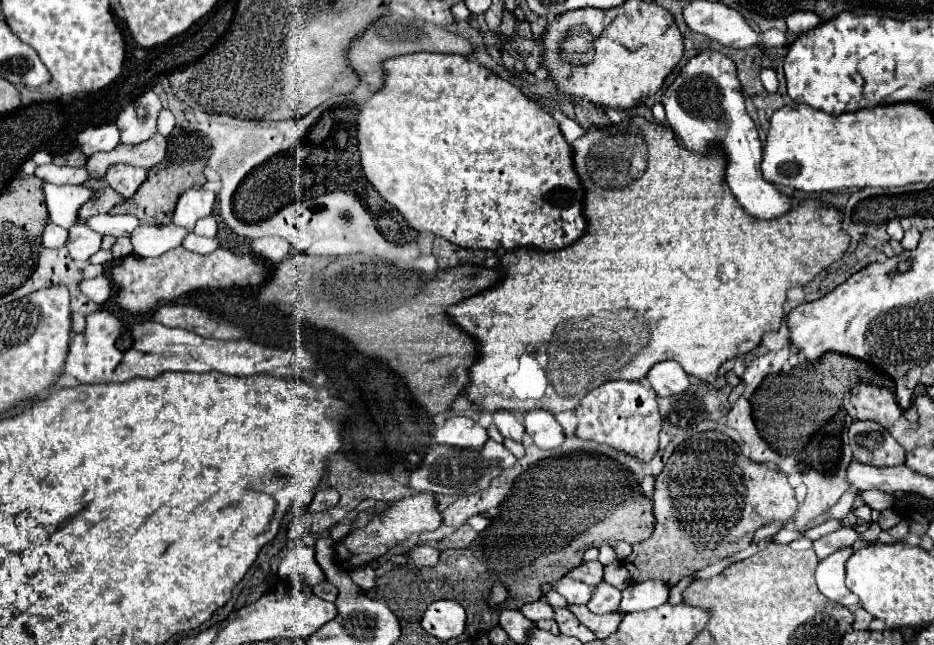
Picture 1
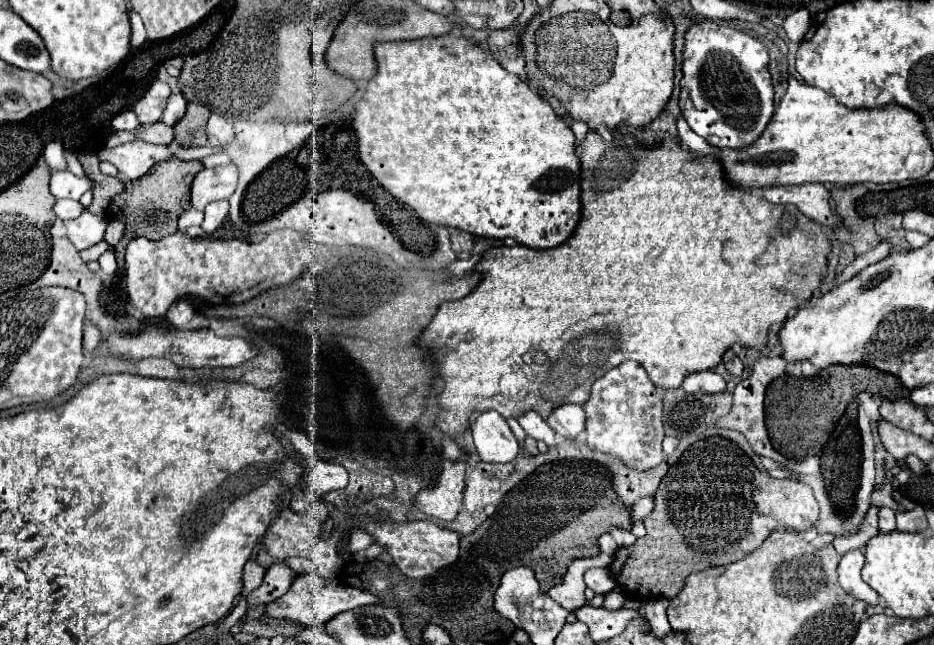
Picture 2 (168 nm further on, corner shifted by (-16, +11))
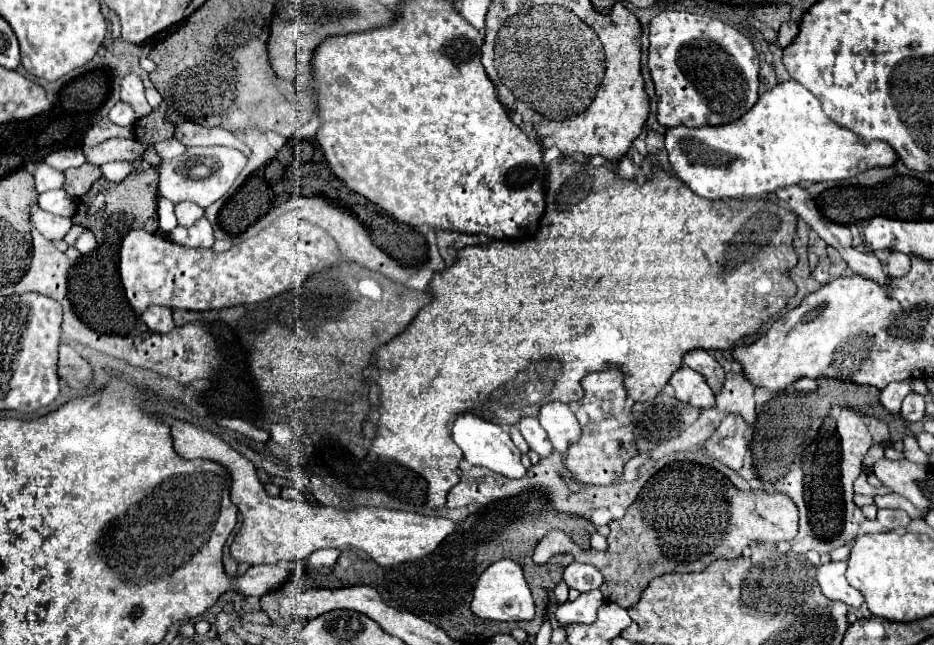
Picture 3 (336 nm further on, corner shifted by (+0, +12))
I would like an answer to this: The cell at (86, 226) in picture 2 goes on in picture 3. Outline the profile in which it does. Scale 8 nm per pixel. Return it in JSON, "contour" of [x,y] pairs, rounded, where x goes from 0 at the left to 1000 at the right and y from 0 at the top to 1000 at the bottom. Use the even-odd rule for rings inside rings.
{"contour":[[[43,322],[34,326],[32,344],[51,372],[69,372],[69,366],[77,353],[77,338],[58,335],[58,332],[51,332],[51,329],[43,326]]]}

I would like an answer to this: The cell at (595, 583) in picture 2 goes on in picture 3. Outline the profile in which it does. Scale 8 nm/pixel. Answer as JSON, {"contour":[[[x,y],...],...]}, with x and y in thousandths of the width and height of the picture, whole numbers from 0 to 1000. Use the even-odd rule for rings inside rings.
{"contour":[[[612,871],[604,884],[604,902],[608,905],[608,912],[615,912],[619,918],[632,918],[645,909],[645,890],[632,874]]]}

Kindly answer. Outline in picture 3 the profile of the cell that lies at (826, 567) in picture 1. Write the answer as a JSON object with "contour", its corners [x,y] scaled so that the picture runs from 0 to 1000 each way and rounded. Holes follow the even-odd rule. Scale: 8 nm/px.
{"contour":[[[887,871],[876,878],[876,905],[880,912],[880,921],[889,930],[899,930],[912,943],[921,943],[925,927],[906,902],[904,887],[906,871]]]}

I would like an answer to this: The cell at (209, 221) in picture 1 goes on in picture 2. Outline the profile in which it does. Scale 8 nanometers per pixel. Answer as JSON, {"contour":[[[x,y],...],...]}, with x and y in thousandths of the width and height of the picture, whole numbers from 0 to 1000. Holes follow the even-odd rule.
{"contour":[[[244,312],[225,315],[218,330],[221,330],[221,336],[218,336],[216,355],[218,355],[221,364],[227,364],[240,346],[240,340],[244,336]]]}

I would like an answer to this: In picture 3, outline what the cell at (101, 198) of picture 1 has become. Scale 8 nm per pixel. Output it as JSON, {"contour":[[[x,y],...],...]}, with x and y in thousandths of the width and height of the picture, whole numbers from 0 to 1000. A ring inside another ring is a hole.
{"contour":[[[92,251],[84,260],[75,260],[69,267],[71,273],[71,285],[69,295],[77,304],[77,307],[86,307],[90,301],[94,301],[94,295],[99,291],[99,285],[107,276],[107,264],[105,257]]]}

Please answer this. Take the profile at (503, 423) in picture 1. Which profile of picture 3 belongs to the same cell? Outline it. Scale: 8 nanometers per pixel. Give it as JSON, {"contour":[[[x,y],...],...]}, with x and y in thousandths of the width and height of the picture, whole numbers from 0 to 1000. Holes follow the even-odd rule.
{"contour":[[[559,648],[559,651],[552,657],[552,664],[555,664],[557,673],[561,676],[561,682],[565,685],[567,698],[576,701],[578,710],[587,707],[587,704],[593,698],[591,688],[587,685],[587,676],[585,676],[582,667],[580,667],[580,660],[576,657],[576,648]]]}

